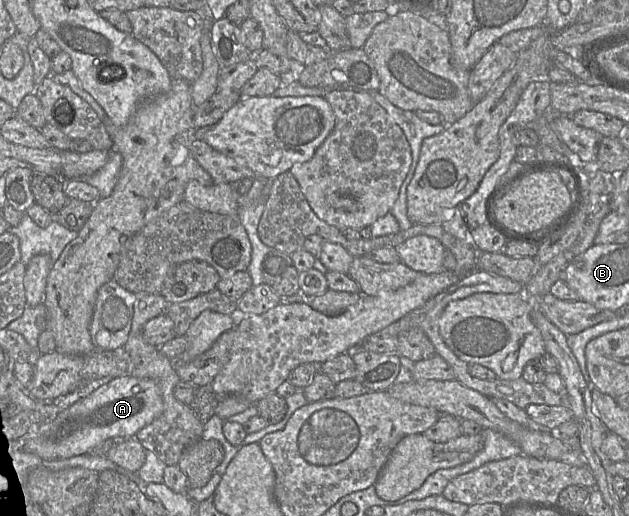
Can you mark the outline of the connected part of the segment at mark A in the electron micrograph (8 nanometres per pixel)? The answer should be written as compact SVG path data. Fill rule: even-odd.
M122 376L103 385L63 408L53 418L44 418L33 423L18 439L17 450L27 450L42 459L65 459L86 453L93 453L109 439L134 438L138 431L156 419L163 410L160 388L152 379Z

